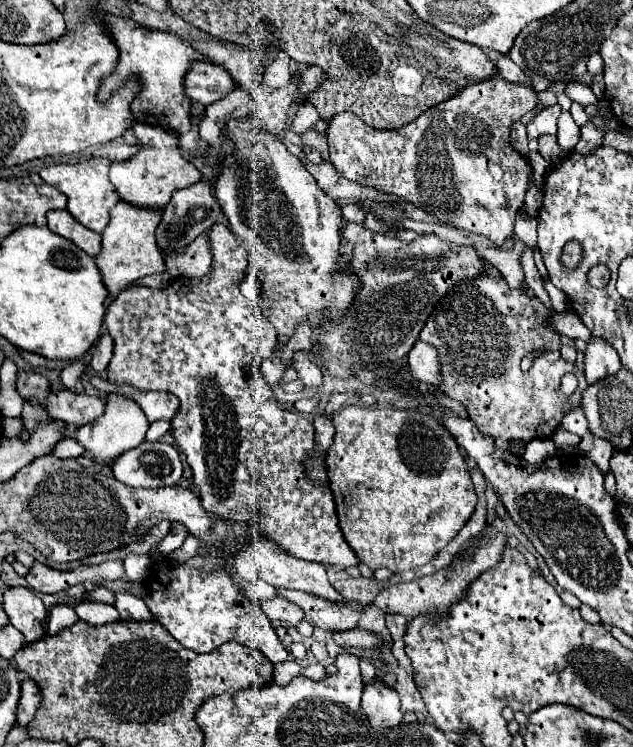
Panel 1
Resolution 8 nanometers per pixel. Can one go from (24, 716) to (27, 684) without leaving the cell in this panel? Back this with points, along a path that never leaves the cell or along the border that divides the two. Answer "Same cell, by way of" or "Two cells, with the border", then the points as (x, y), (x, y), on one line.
Same cell, by way of (27, 717)

